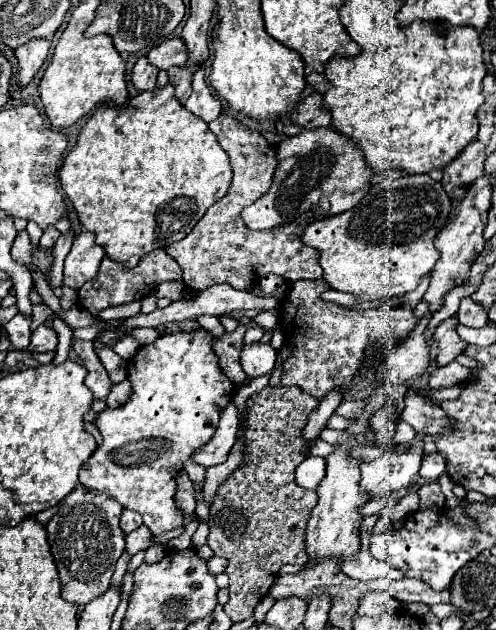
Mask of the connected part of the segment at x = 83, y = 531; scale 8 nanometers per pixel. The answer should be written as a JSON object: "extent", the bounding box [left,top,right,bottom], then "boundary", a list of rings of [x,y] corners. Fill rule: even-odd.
{"extent":[46,483,126,607],"boundary":[[[80,483],[60,503],[58,513],[50,519],[46,529],[52,557],[60,573],[64,601],[86,607],[108,591],[116,561],[126,549],[124,533],[118,527],[120,513],[120,505],[116,505],[116,501],[112,501],[108,495],[92,493],[92,489],[84,489]]]}

